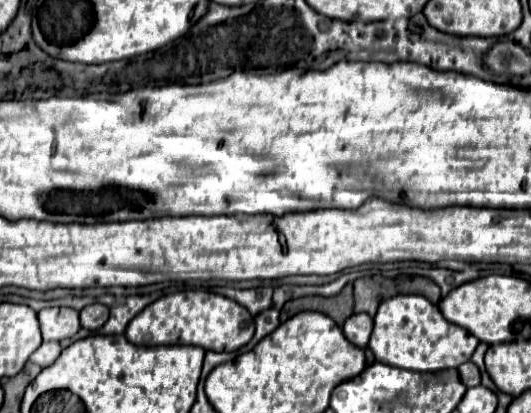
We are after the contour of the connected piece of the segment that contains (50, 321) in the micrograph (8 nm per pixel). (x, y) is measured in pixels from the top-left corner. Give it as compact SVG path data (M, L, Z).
M45 308L37 314L41 324L43 340L63 340L77 334L81 328L79 324L79 312L73 308Z

